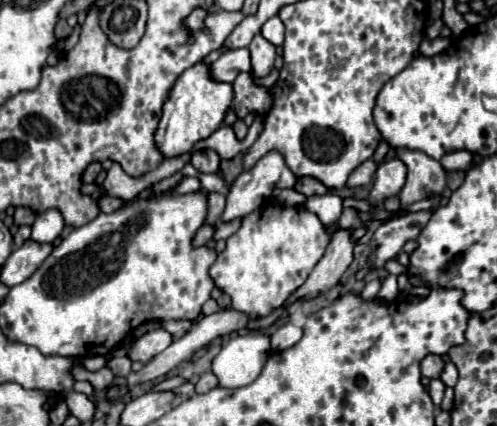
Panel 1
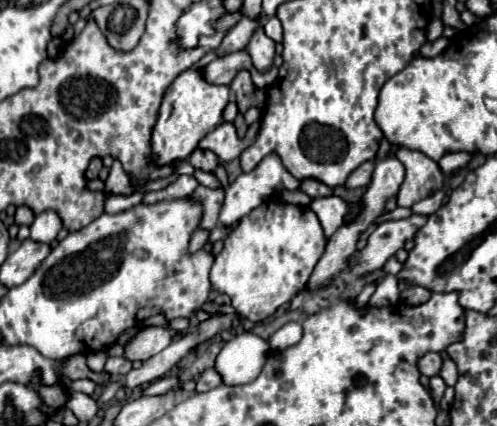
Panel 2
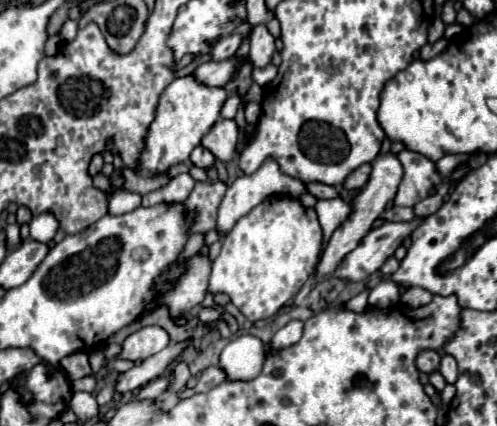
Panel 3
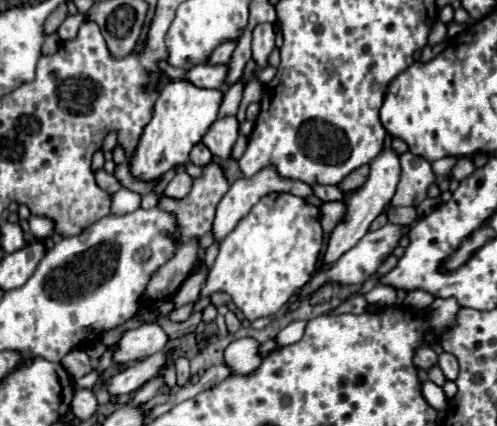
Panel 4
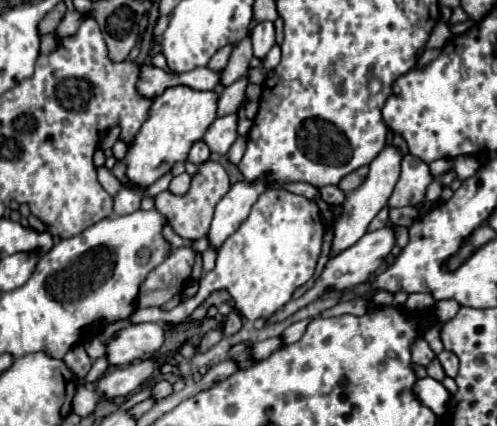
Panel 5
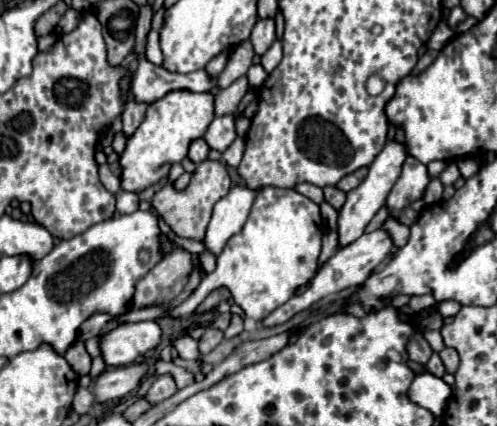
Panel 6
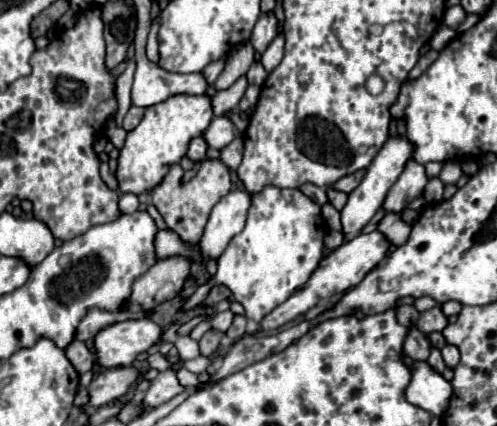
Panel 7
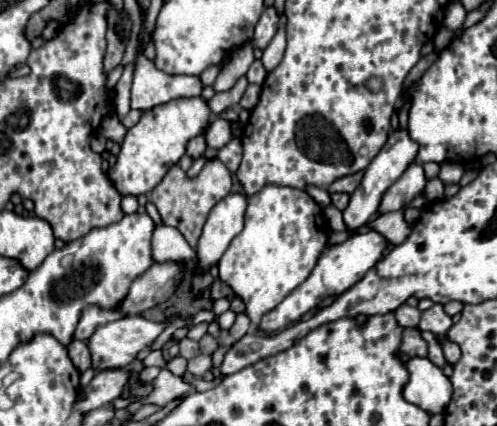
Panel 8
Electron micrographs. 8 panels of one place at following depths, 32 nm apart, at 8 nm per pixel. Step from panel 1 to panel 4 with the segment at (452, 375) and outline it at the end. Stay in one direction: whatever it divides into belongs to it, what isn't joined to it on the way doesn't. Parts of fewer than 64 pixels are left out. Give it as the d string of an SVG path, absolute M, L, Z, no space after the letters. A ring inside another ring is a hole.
M442 352L438 356L438 364L440 364L440 368L442 368L442 372L444 372L444 376L448 380L454 380L458 376L458 360L456 360L456 356L452 356L448 352Z

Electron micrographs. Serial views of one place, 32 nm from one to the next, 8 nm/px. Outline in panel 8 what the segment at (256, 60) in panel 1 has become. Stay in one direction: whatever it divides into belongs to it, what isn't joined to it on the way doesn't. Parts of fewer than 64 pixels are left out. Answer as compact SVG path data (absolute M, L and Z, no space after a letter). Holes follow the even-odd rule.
M268 6L258 24L256 24L256 32L254 32L254 38L252 38L252 44L256 48L266 48L268 42L272 40L272 36L276 34L276 26L278 26L278 12L274 6Z

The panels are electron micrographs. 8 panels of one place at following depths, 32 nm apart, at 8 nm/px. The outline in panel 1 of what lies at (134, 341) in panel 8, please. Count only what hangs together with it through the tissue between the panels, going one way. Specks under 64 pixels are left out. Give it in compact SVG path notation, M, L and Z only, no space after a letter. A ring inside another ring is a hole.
M154 328L154 330L142 334L140 338L136 338L132 348L128 350L128 358L140 360L142 364L146 364L152 356L156 356L164 348L168 348L168 344L172 344L172 340L174 338L172 338L170 332L166 332L164 328Z

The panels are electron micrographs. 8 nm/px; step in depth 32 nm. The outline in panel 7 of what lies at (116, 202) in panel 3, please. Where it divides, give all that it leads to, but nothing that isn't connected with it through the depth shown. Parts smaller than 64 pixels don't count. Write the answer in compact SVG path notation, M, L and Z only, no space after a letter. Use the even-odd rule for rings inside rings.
M120 194L120 212L132 214L138 210L138 198L136 194Z

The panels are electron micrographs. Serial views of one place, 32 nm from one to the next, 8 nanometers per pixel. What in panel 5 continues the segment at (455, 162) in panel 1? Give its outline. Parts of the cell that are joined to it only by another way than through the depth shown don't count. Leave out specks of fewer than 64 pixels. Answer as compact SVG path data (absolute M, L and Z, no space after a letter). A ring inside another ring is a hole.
M434 160L434 162L430 162L428 166L430 166L430 174L432 174L434 178L440 178L444 172L450 170L452 160Z

